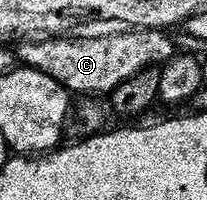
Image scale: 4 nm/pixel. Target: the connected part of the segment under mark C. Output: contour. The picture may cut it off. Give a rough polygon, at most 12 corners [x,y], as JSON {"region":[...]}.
{"region":[[161,28],[27,38],[16,56],[71,94],[108,94],[175,56]]}

